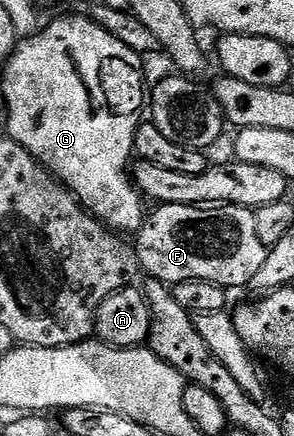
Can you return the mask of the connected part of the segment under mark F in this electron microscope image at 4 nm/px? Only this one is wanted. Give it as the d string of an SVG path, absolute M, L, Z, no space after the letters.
M161 204L148 215L136 231L135 249L142 271L160 282L172 284L183 280L211 280L232 288L248 287L255 272L263 268L267 247L255 233L255 216L248 206L184 206Z

